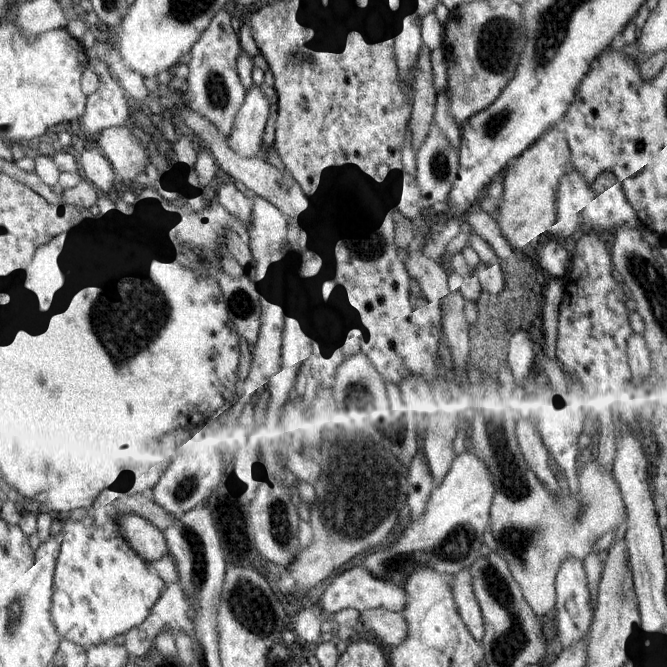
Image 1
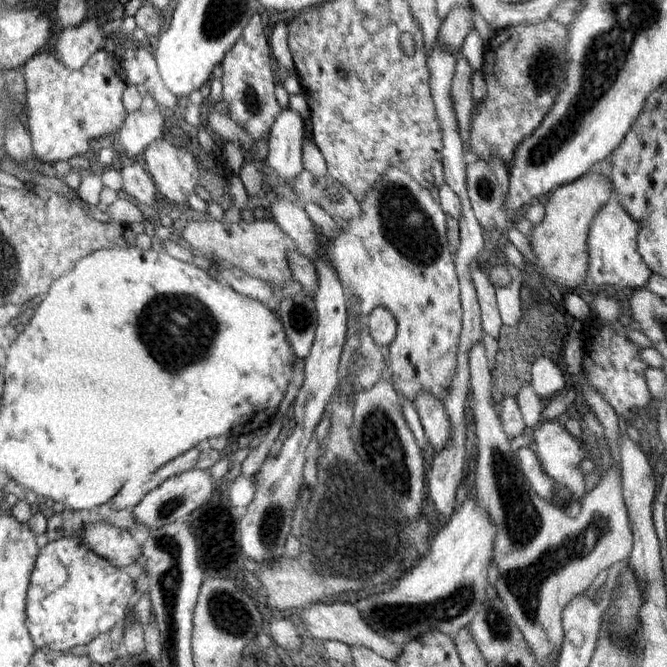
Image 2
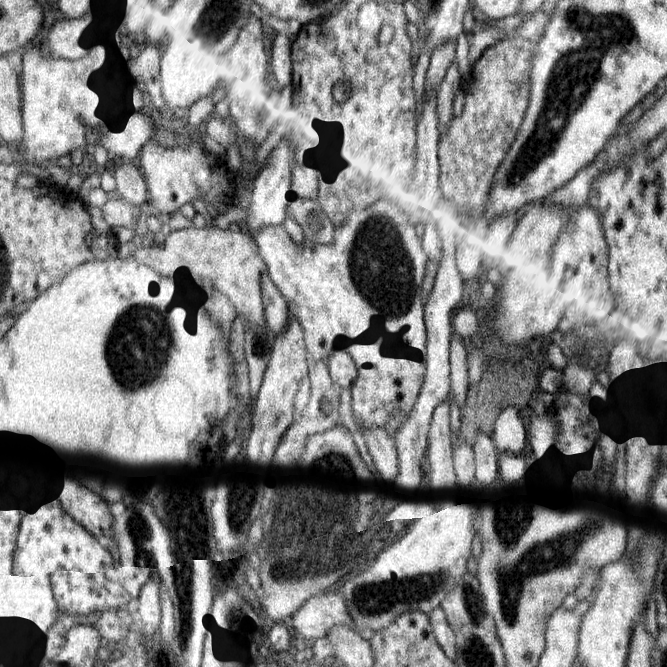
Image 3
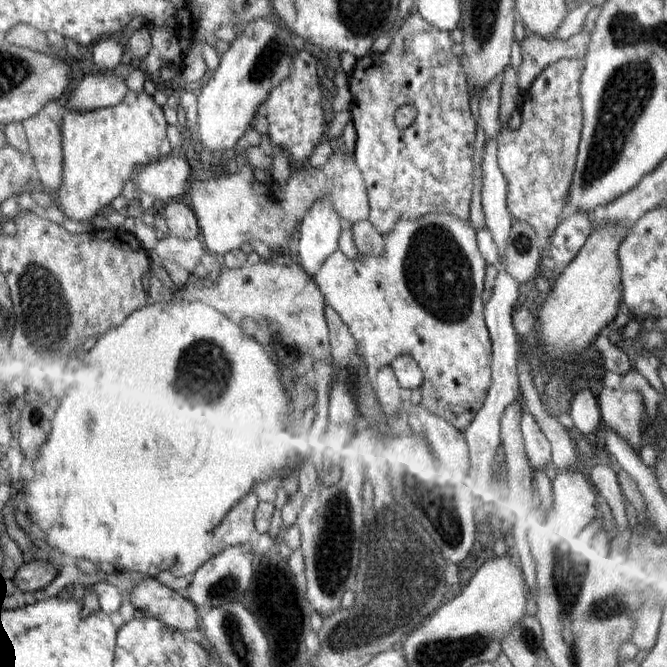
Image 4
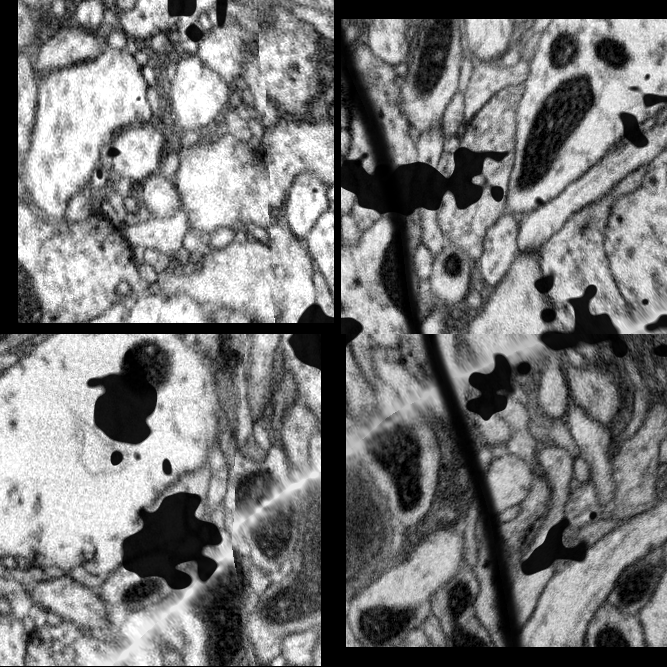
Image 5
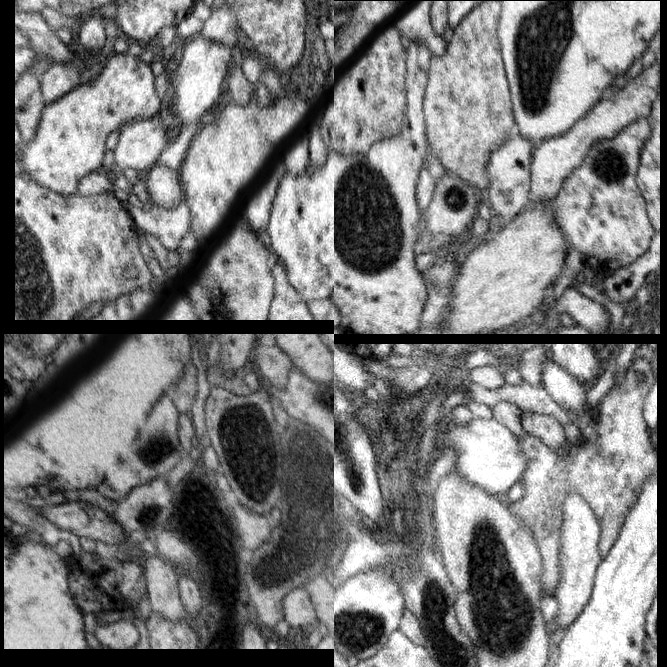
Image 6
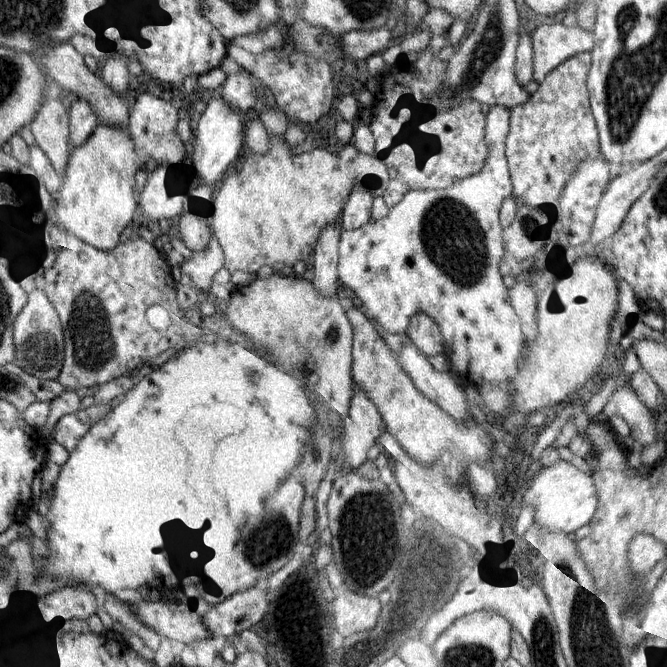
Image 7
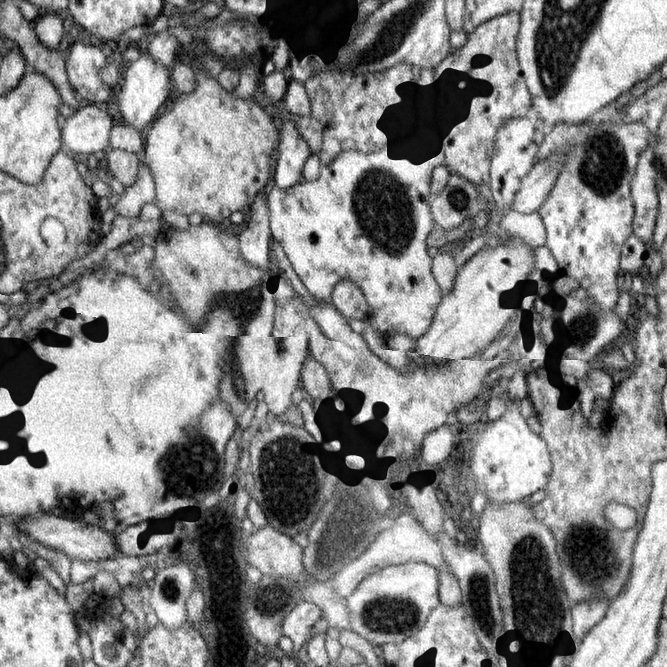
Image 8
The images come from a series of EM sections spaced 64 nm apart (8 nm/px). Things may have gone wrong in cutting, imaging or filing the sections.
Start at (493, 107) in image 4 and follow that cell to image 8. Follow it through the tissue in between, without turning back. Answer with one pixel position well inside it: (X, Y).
(366, 219)

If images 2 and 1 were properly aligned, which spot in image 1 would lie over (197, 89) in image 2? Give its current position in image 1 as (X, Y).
(159, 74)

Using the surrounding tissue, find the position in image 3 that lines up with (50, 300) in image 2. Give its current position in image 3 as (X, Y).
(32, 314)

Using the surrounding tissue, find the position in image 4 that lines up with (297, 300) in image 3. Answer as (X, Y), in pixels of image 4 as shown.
(358, 321)

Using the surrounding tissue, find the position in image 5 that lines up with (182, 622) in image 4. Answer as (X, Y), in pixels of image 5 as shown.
(99, 623)

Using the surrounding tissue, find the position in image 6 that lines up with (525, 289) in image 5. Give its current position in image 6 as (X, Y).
(547, 221)

